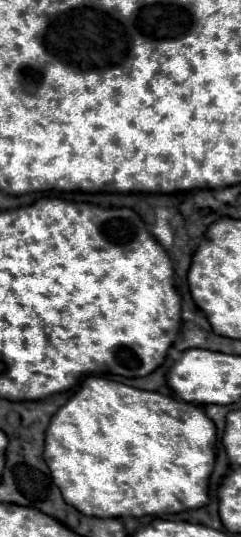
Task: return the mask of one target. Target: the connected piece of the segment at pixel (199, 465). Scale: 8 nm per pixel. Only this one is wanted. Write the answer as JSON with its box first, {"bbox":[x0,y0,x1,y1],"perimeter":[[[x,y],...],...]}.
{"bbox":[45,375,215,517],"perimeter":[[[91,375],[83,381],[83,387],[51,417],[51,423],[47,427],[47,435],[45,435],[45,463],[51,471],[51,479],[53,483],[61,489],[65,503],[73,505],[77,511],[81,511],[83,515],[89,517],[143,517],[143,515],[163,515],[163,513],[177,513],[183,507],[185,509],[199,509],[203,505],[209,503],[209,495],[207,495],[207,487],[209,487],[209,475],[213,471],[215,465],[215,453],[213,453],[213,445],[215,445],[215,425],[213,421],[203,413],[203,409],[185,403],[185,401],[177,401],[173,397],[155,393],[155,391],[141,391],[123,383],[117,383],[113,379],[105,379],[105,377],[97,377]]]}

